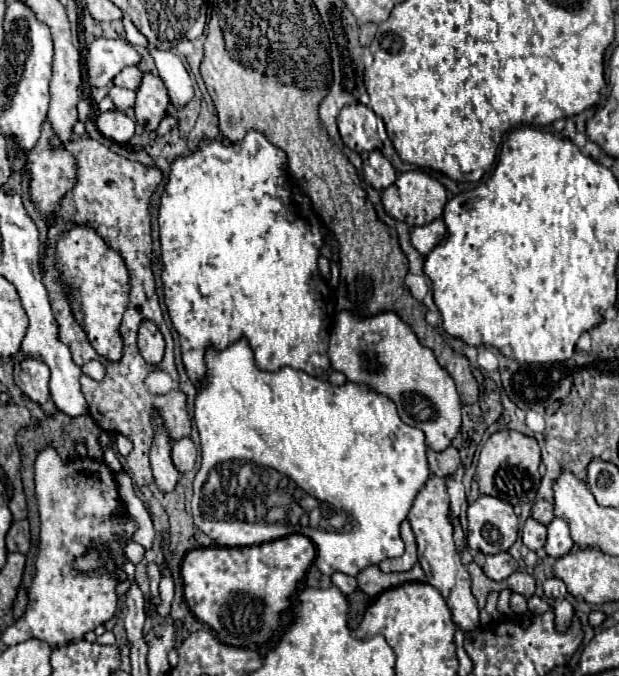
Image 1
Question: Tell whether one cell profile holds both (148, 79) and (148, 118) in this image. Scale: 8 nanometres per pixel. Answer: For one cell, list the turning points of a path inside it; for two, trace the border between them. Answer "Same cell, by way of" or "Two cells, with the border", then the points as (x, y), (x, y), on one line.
Same cell, by way of (144, 109)

